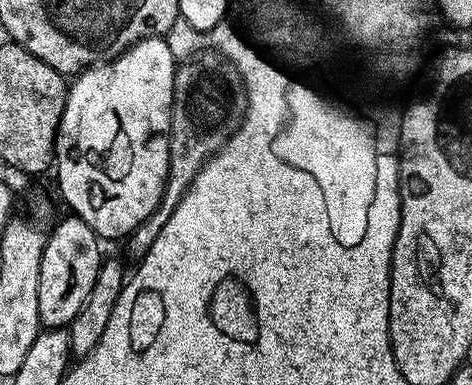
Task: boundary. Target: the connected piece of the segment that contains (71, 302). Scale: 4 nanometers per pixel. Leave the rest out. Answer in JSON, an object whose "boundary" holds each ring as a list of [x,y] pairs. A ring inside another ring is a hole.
{"boundary":[[[71,218],[60,223],[45,254],[37,294],[37,318],[44,333],[66,334],[77,322],[77,314],[85,310],[85,302],[89,302],[89,294],[93,294],[101,275],[99,247],[100,241],[81,221]]]}

